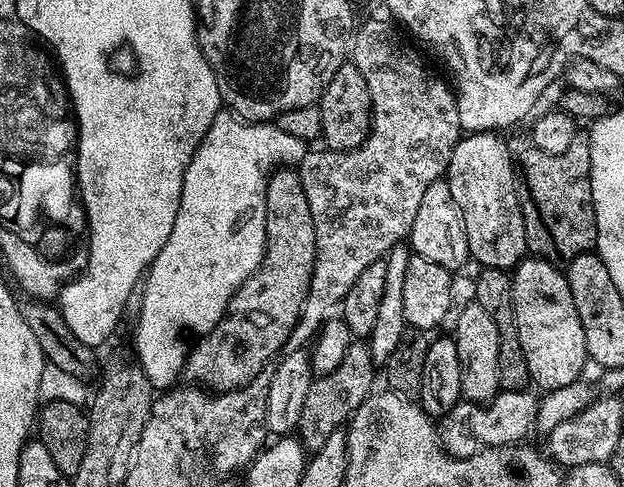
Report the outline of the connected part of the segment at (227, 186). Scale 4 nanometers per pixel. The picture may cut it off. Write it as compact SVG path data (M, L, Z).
M223 109L212 121L208 133L204 133L204 141L196 149L192 161L188 161L188 169L184 173L184 189L180 193L180 209L176 213L176 225L172 225L172 234L168 241L164 241L164 249L154 258L144 276L144 286L141 288L142 299L138 309L138 321L133 328L134 331L134 351L136 362L142 366L151 387L155 389L166 389L171 386L170 381L183 372L186 365L186 356L190 354L192 341L206 335L215 325L222 320L222 314L226 312L226 307L230 303L230 298L238 291L238 286L258 268L262 260L262 254L266 248L266 210L264 209L264 197L266 196L266 182L270 180L271 171L287 161L294 161L294 143L299 136L292 133L284 133L277 122L274 121L247 121L239 119L233 111Z

